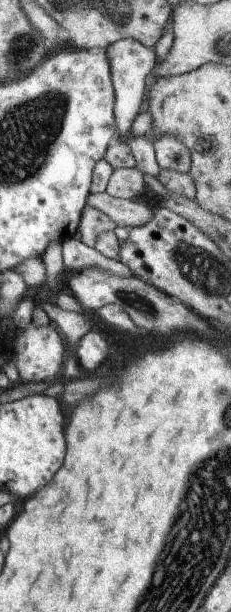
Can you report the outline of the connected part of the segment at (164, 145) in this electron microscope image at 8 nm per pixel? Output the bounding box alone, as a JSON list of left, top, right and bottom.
[154,135,192,173]

